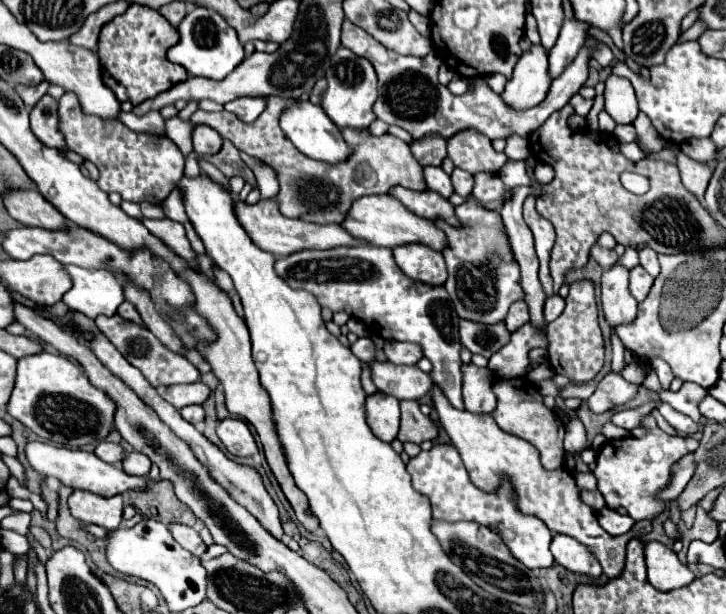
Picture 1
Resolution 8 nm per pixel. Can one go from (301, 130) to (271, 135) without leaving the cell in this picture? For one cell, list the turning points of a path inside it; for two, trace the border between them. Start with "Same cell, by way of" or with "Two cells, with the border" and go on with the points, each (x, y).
Two cells, with the border (281, 114), (279, 124), (285, 138), (288, 138), (289, 142), (292, 142), (293, 146), (296, 146), (296, 149), (300, 151)

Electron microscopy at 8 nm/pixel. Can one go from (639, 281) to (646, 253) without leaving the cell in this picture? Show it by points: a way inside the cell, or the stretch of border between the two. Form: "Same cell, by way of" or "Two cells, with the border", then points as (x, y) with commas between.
Two cells, with the border (639, 264), (642, 267), (644, 267), (644, 269), (650, 275), (652, 275), (653, 278), (655, 278)

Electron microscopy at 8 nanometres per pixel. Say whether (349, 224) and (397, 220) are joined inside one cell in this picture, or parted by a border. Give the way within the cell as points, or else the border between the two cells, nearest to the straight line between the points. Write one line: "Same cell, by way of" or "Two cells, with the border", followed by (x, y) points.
Same cell, by way of (385, 226)

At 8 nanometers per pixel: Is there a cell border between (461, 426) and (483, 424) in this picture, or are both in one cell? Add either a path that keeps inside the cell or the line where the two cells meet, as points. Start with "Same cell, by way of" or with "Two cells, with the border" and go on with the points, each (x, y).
Same cell, by way of (472, 425)

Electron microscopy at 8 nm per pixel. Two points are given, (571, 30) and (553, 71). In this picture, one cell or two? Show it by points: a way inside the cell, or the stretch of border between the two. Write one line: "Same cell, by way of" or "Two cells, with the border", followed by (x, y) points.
Same cell, by way of (559, 51)

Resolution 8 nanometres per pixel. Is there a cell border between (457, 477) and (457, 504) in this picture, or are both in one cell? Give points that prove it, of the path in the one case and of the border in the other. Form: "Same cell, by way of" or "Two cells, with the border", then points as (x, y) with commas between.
Same cell, by way of (456, 491)

